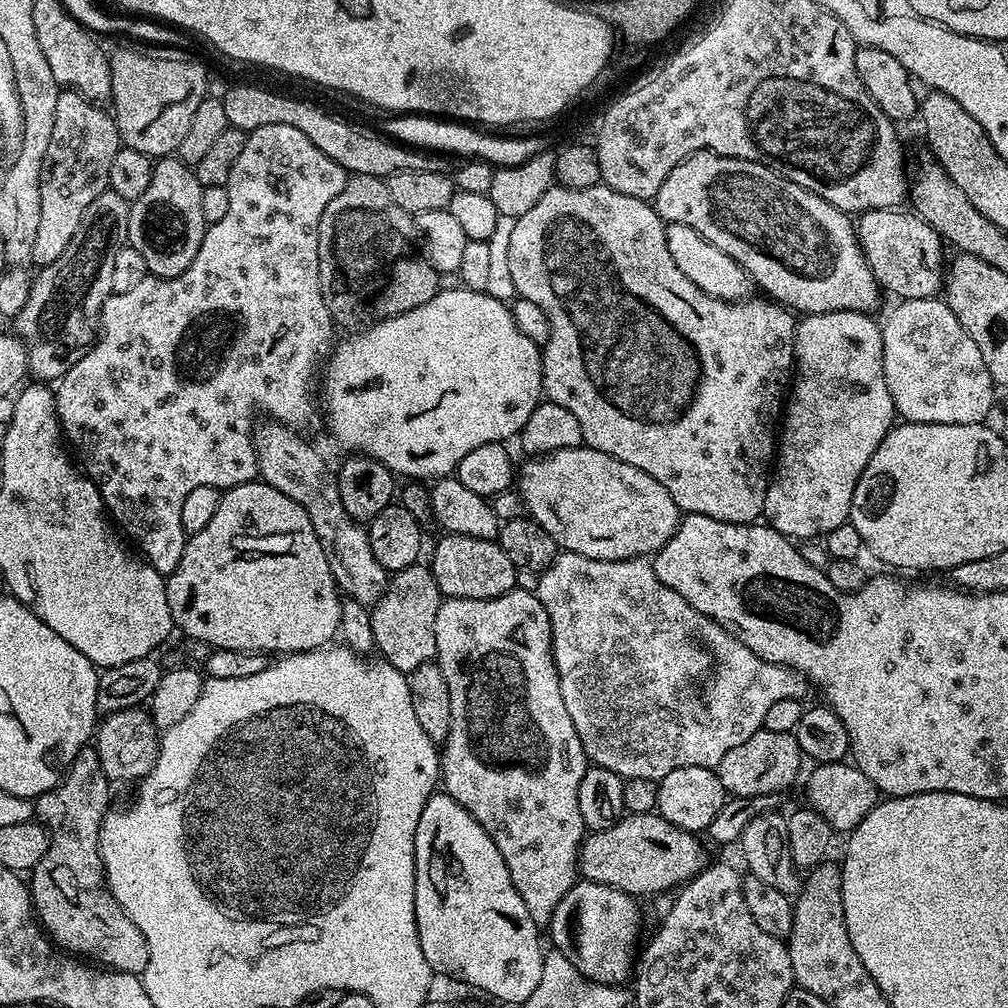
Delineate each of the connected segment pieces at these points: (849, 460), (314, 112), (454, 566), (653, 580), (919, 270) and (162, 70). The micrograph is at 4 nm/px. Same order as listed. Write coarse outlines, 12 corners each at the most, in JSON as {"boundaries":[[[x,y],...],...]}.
{"boundaries":[[[805,315],[764,503],[797,541],[848,520],[896,407],[881,325]],[[256,84],[229,87],[233,128],[302,130],[353,176],[387,178],[409,149]],[[441,535],[441,597],[489,600],[517,587],[496,540]],[[539,573],[595,767],[715,770],[806,681],[658,582]],[[871,208],[856,238],[881,289],[930,300],[945,241],[911,210]],[[184,54],[108,56],[123,147],[173,155],[206,99]]]}

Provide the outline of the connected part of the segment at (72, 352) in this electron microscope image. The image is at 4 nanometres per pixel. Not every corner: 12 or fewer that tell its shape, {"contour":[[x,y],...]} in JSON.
{"contour":[[129,201],[86,206],[14,318],[37,381],[96,343]]}

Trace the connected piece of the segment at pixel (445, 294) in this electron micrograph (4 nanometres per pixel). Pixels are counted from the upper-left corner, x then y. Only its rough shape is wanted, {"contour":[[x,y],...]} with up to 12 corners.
{"contour":[[463,286],[333,347],[344,448],[435,482],[519,437],[541,345]]}

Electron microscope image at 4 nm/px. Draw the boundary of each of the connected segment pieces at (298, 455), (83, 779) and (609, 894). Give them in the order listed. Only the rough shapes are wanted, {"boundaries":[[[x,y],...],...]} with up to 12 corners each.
{"boundaries":[[[275,422],[252,430],[259,479],[310,514],[341,593],[388,589],[336,472]],[[86,746],[34,816],[40,927],[65,953],[142,974],[142,930],[100,857],[110,781]],[[577,879],[554,948],[585,981],[623,985],[641,943],[637,897]]]}

